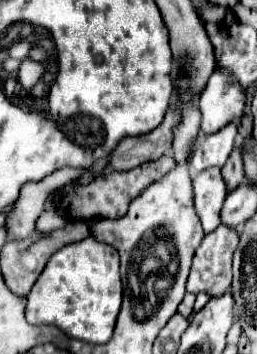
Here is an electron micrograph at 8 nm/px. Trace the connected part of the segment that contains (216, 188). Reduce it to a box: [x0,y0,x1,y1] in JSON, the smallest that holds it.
[194,167,226,233]

